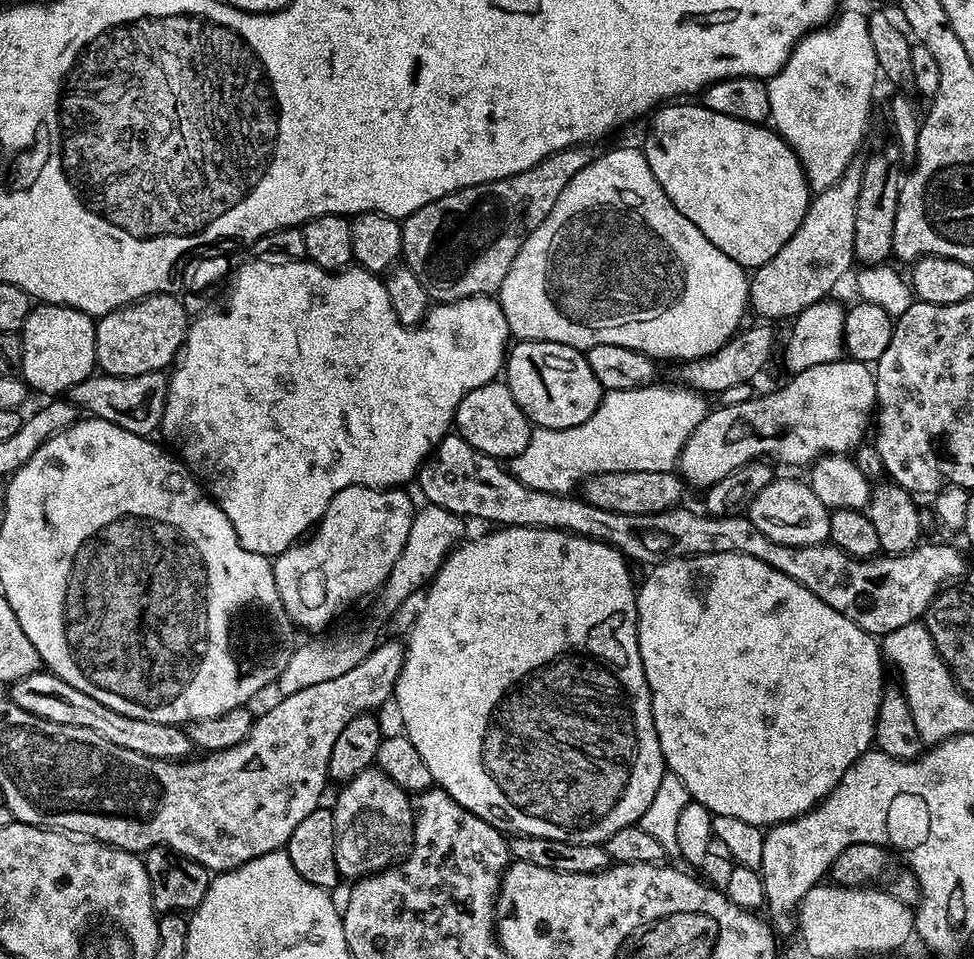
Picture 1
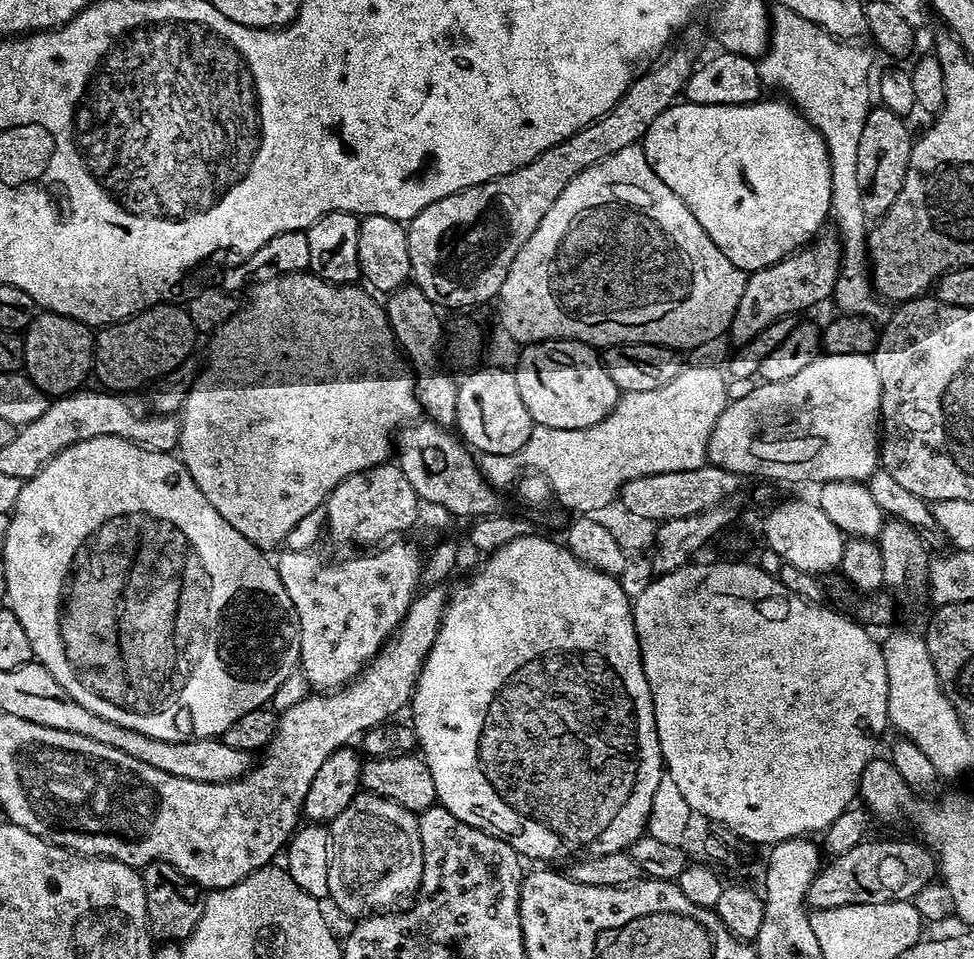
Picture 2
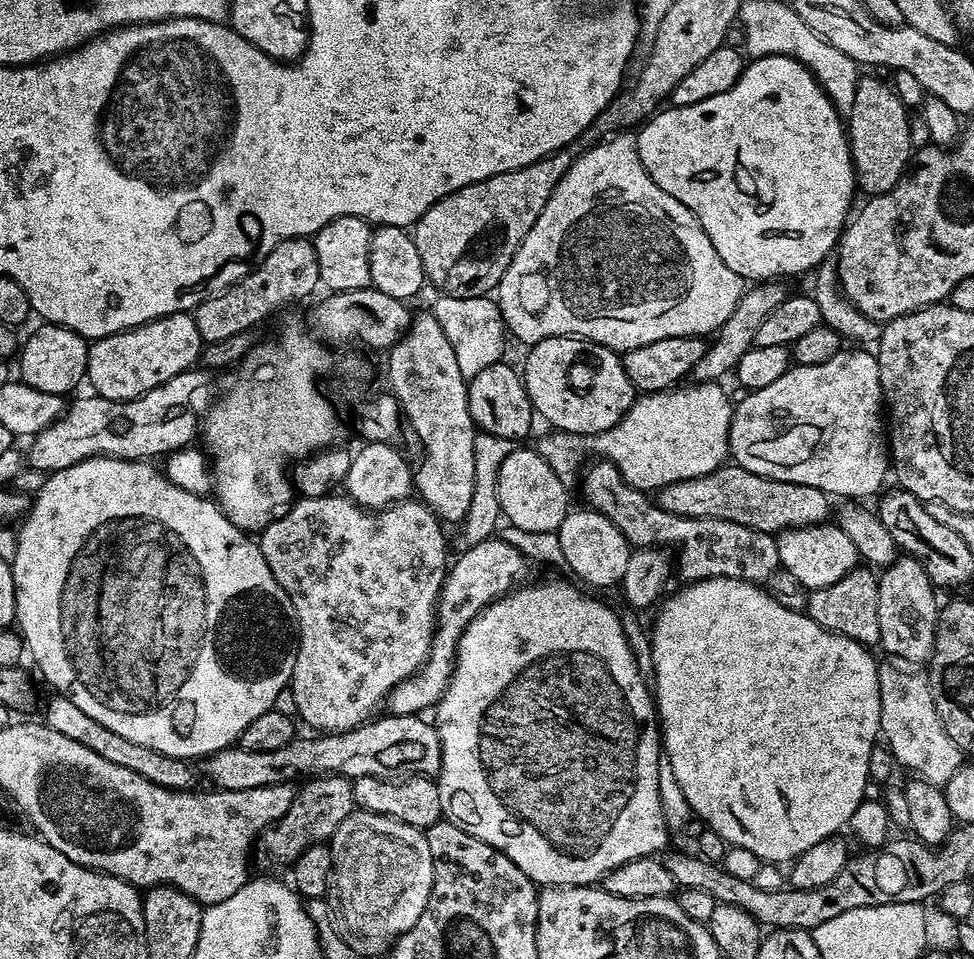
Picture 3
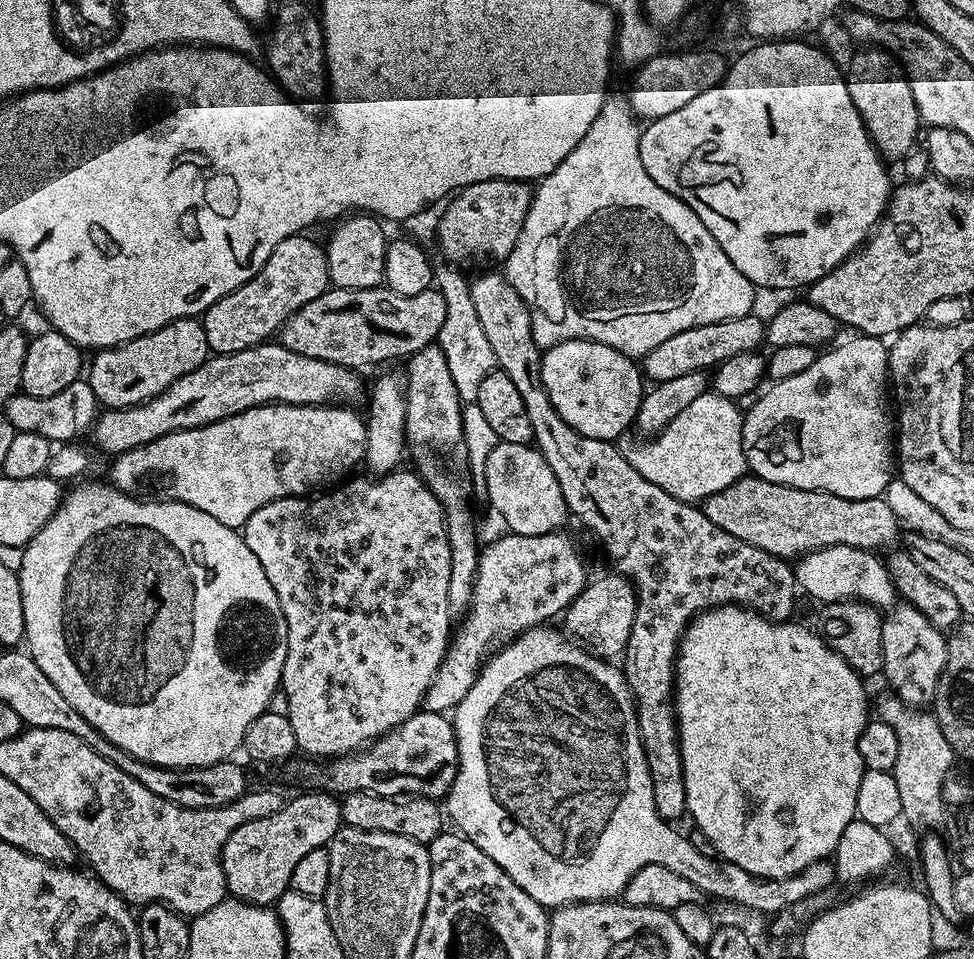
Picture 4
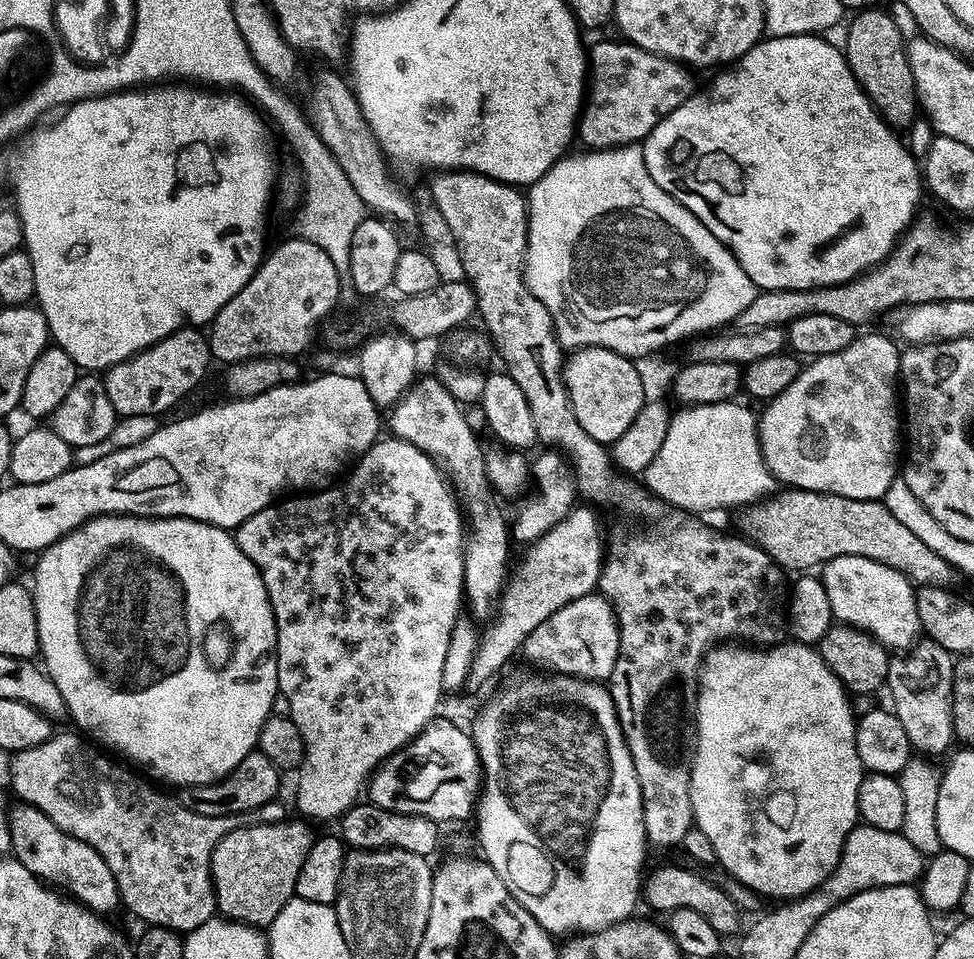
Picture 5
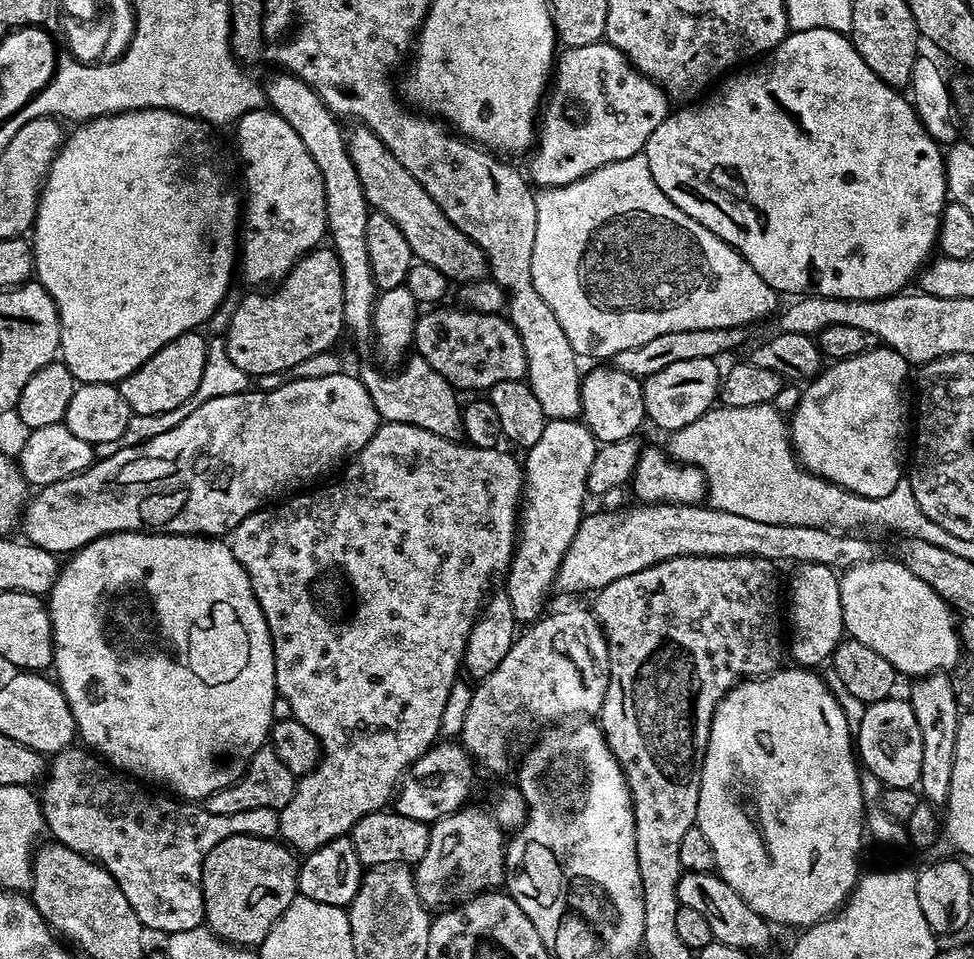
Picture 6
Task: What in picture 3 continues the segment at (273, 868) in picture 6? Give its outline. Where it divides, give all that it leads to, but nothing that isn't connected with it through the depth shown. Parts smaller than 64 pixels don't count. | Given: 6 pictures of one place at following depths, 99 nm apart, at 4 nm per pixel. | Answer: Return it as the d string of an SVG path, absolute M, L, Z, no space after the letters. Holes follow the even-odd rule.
M318 776L309 779L299 785L294 802L290 802L290 810L282 814L280 821L260 833L254 845L255 855L260 855L264 864L273 860L276 864L291 866L310 846L331 841L334 830L346 822L355 808L354 790L349 777Z

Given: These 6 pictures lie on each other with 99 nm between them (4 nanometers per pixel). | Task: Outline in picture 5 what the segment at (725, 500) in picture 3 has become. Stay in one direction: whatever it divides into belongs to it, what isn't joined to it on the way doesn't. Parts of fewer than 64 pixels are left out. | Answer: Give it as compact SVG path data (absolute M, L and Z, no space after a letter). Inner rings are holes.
M801 488L785 492L788 492L785 496L777 495L767 502L747 505L739 513L739 531L763 552L770 554L772 561L789 573L804 574L819 569L834 558L861 556L898 570L913 585L926 588L953 587L952 579L958 576L956 569L946 562L946 558L934 554L930 546L925 546L918 534L902 526L902 522L894 518L887 503L846 498L829 492L807 492Z

